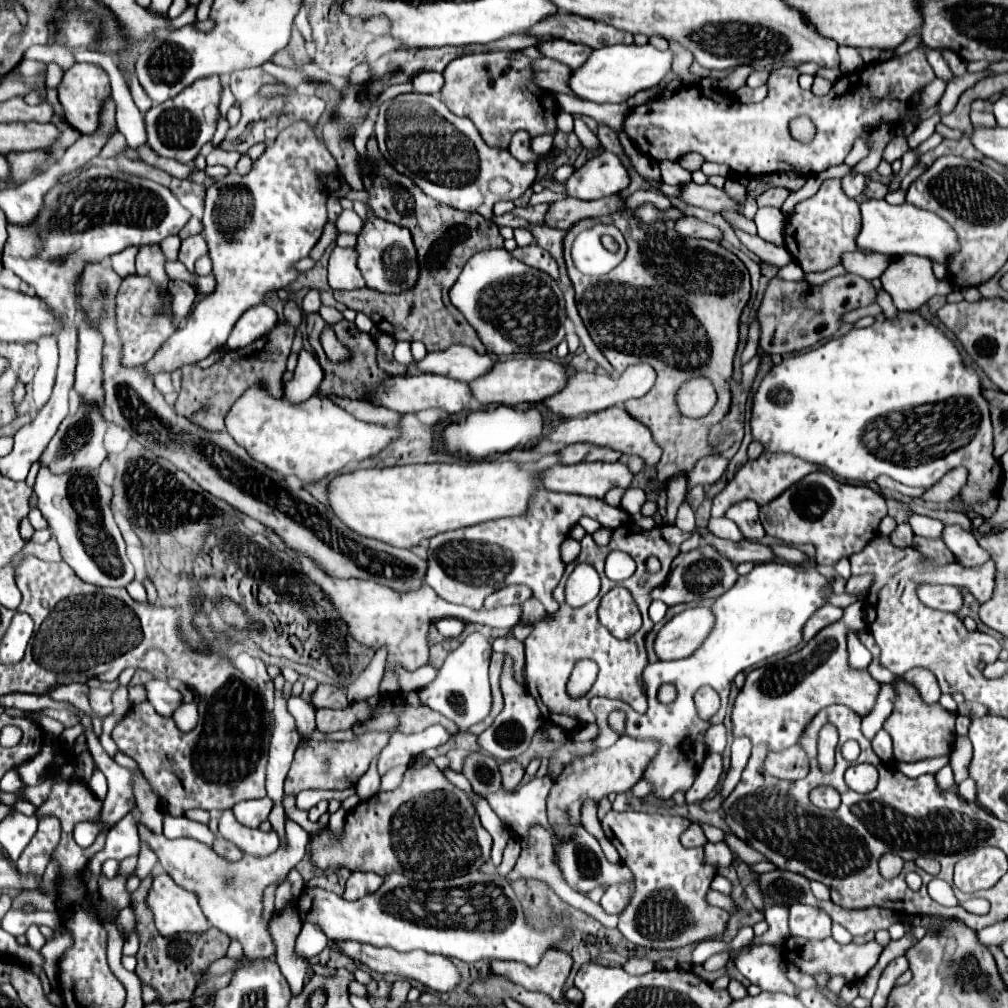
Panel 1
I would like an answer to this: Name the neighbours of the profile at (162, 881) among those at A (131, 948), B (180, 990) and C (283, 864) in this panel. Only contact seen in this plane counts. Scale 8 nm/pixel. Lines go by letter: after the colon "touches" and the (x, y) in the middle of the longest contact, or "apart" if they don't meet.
A: apart
B: touches (153, 920)
C: touches (189, 892)

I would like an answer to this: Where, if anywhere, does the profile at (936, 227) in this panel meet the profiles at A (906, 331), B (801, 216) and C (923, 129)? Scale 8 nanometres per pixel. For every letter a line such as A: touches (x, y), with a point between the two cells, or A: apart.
A: apart
B: touches (860, 228)
C: apart

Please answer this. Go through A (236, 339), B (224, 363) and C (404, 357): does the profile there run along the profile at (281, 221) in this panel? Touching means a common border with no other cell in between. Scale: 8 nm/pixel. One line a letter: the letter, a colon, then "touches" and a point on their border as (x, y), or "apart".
A: touches (238, 319)
B: touches (187, 365)
C: apart

